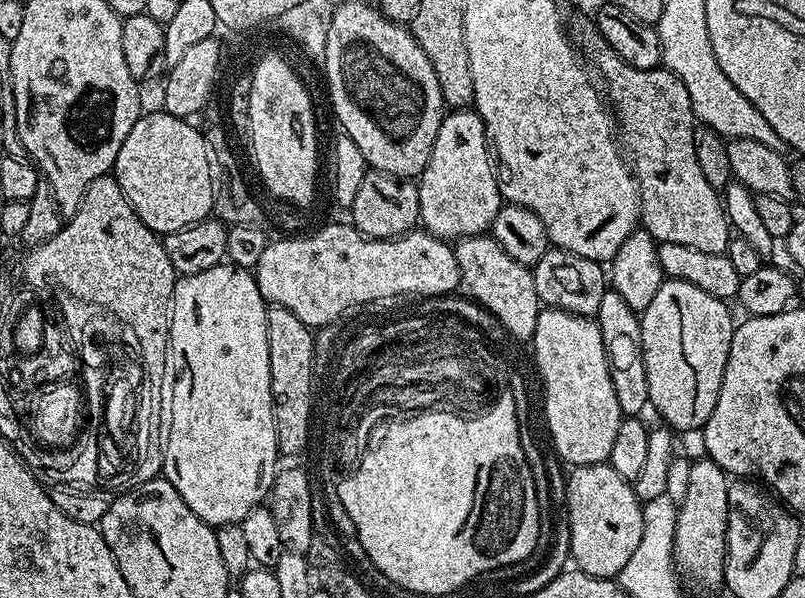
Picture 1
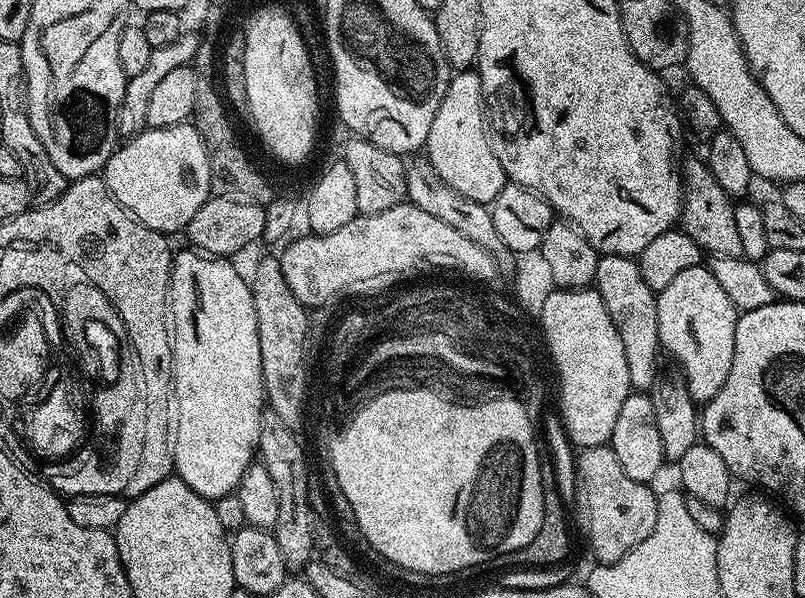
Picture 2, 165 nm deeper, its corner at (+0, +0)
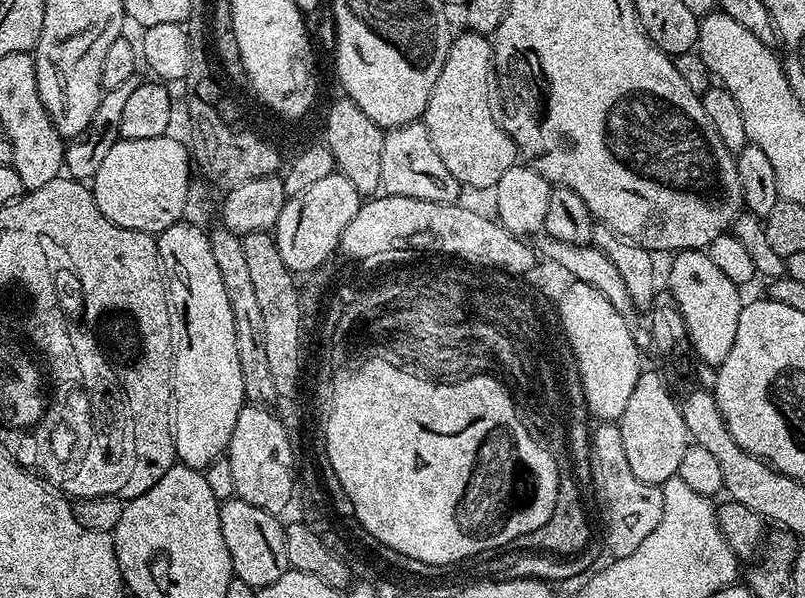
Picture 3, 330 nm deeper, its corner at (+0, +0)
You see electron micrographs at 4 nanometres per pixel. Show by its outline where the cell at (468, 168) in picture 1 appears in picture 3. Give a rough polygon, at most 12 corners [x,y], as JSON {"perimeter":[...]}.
{"perimeter":[[489,37],[453,39],[422,123],[462,186],[514,162],[490,104]]}

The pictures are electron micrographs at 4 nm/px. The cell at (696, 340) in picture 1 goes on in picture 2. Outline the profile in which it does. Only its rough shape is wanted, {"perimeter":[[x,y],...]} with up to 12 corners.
{"perimeter":[[703,263],[656,297],[661,349],[707,402],[734,362],[734,302]]}

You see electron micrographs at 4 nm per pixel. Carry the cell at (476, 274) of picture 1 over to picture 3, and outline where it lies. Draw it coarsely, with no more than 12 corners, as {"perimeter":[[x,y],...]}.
{"perimeter":[[422,122],[382,142],[387,195],[454,204],[462,185]]}

